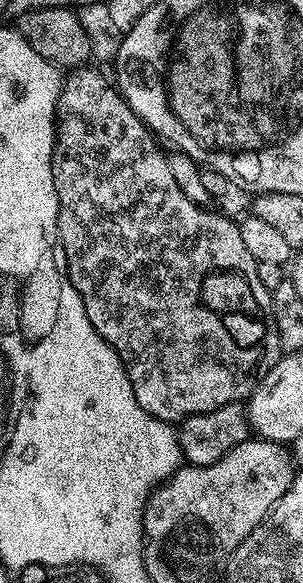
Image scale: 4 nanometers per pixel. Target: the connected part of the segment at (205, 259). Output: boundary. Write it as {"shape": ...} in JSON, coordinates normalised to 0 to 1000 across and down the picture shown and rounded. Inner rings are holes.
{"shape":[[[264,113],[208,139],[188,194],[182,269],[168,274],[175,312],[195,348],[195,413],[211,436],[221,437],[221,475],[241,484],[261,509],[274,513],[281,539],[294,552],[307,552],[307,566],[333,573],[340,585],[393,609],[419,631],[439,676],[452,690],[465,690],[488,715],[541,724],[597,724],[637,710],[812,688],[838,672],[845,659],[865,652],[878,638],[894,636],[927,609],[914,552],[894,530],[894,501],[875,497],[875,491],[861,491],[861,477],[848,477],[842,444],[835,436],[822,436],[809,415],[795,410],[785,383],[772,376],[746,377],[736,370],[710,369],[710,364],[657,357],[637,346],[624,346],[611,333],[597,333],[584,310],[571,307],[571,292],[558,292],[554,262],[538,262],[512,249],[515,235],[498,221],[422,182],[389,149],[356,132],[353,139],[320,118],[300,115]]]}

